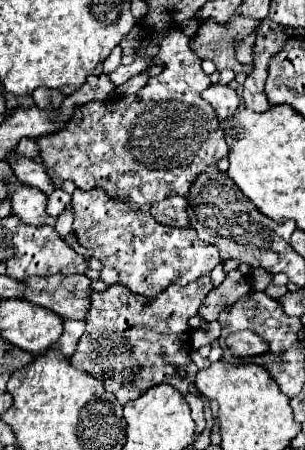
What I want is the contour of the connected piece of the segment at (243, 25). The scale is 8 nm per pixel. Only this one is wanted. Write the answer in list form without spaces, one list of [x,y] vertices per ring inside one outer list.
[[[234,17],[226,25],[218,25],[214,19],[206,19],[200,23],[198,33],[190,39],[190,49],[200,59],[210,59],[222,69],[232,69],[234,73],[246,73],[250,75],[254,71],[254,65],[240,65],[234,57],[234,43],[238,39],[244,39],[252,33],[256,33],[260,21],[248,19],[248,17]]]

